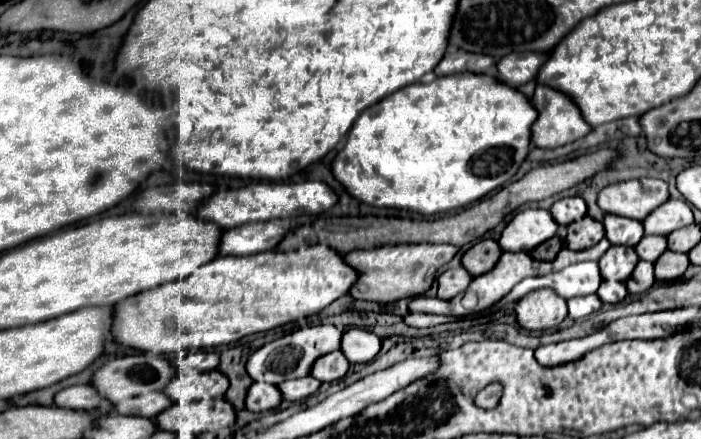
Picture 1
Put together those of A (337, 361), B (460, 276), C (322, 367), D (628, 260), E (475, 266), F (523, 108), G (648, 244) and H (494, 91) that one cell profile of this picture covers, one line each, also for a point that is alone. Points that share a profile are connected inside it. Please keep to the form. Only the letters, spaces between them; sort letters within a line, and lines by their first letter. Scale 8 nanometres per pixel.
A C
B
D
E
F H
G

